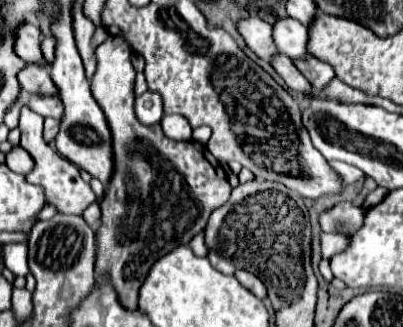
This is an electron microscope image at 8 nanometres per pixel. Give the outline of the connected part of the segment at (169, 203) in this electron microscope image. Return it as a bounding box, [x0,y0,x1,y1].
[90,35,230,309]

